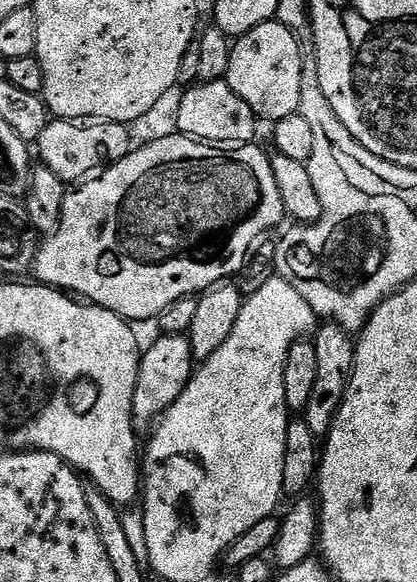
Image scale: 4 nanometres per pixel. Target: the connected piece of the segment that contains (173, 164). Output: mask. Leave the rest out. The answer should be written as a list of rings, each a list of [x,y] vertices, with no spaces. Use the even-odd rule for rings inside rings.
[[[184,135],[172,136],[157,137],[154,141],[147,142],[142,149],[134,148],[128,157],[108,166],[100,175],[78,184],[74,188],[77,189],[74,193],[73,190],[66,192],[59,227],[44,240],[37,250],[35,274],[37,273],[36,280],[40,284],[52,285],[55,289],[68,291],[78,298],[88,299],[92,304],[102,305],[130,323],[138,323],[137,321],[149,321],[160,313],[168,314],[177,301],[204,295],[210,289],[233,279],[233,276],[236,278],[244,270],[249,248],[255,242],[262,240],[263,235],[268,234],[265,232],[272,225],[279,224],[287,217],[283,199],[279,195],[279,187],[275,183],[270,154],[265,154],[257,143],[240,146],[236,151],[226,151],[224,148],[195,141]]]

